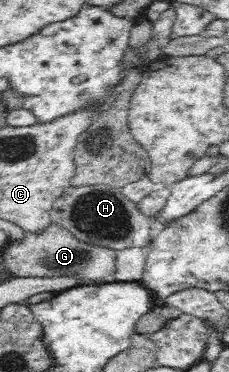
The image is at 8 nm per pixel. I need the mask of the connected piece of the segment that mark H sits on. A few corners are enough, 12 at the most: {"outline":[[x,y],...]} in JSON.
{"outline":[[70,186],[52,222],[108,249],[149,246],[148,217],[120,188]]}

